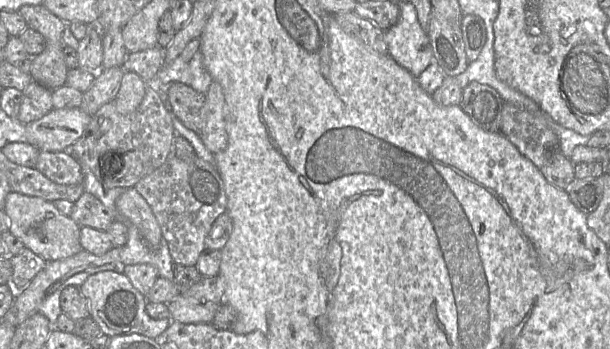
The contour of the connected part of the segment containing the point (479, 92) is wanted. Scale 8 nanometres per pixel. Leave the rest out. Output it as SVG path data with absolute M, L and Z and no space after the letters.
M473 81L462 91L461 109L483 130L500 132L503 99L491 86Z

